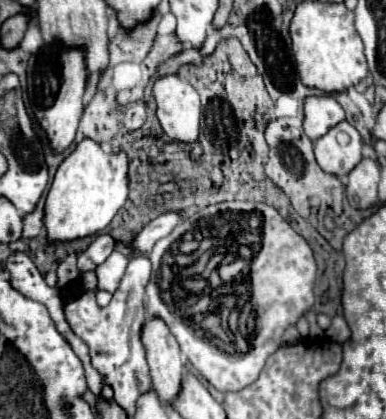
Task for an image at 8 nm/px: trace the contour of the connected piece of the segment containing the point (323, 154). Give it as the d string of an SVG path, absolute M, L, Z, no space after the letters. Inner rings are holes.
M341 122L335 128L331 128L323 138L313 142L315 146L315 158L317 164L335 176L347 176L359 162L361 162L361 148L363 148L363 140L361 134L349 124L349 122ZM345 132L349 134L349 144L341 146L337 142L337 134Z

